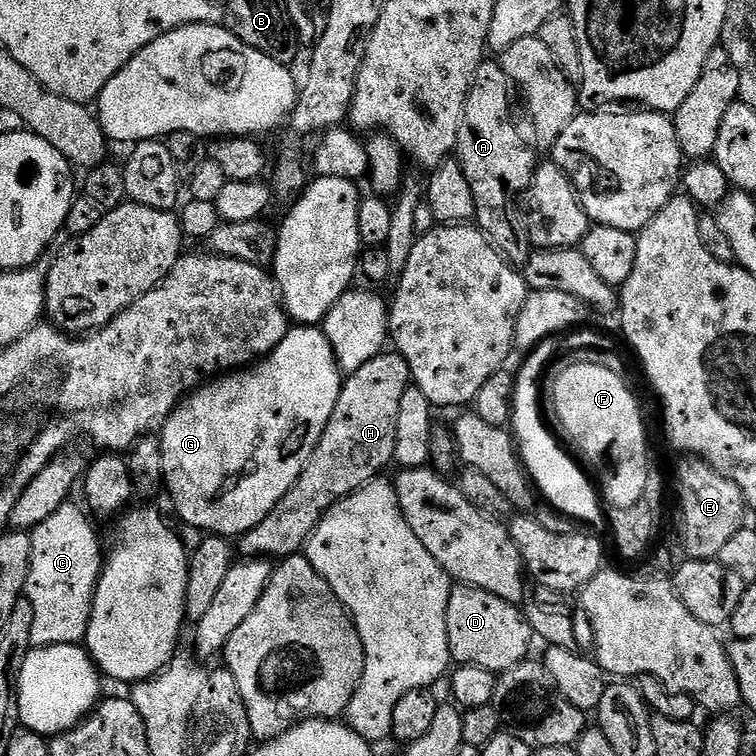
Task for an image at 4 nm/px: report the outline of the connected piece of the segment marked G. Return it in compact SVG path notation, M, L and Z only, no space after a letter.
M292 326L289 327L286 338L282 338L280 345L259 362L243 370L213 378L187 393L181 404L172 411L170 418L159 433L166 492L172 495L172 500L176 503L176 512L184 519L183 523L196 527L205 534L215 534L227 538L239 538L254 526L258 526L258 522L262 522L262 518L266 518L266 514L270 514L270 510L274 510L274 506L278 506L278 502L288 493L290 486L294 486L294 482L298 482L306 462L310 462L310 454L314 454L314 450L326 430L326 422L330 422L330 414L334 414L334 406L340 397L341 387L342 373L336 361L336 351L330 346L323 327Z

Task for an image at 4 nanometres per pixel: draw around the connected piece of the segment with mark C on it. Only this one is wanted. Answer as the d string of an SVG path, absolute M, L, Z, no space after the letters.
M74 502L63 504L31 532L31 562L25 599L34 607L31 644L35 648L77 644L86 637L92 617L93 594L106 562L104 549L87 511Z

